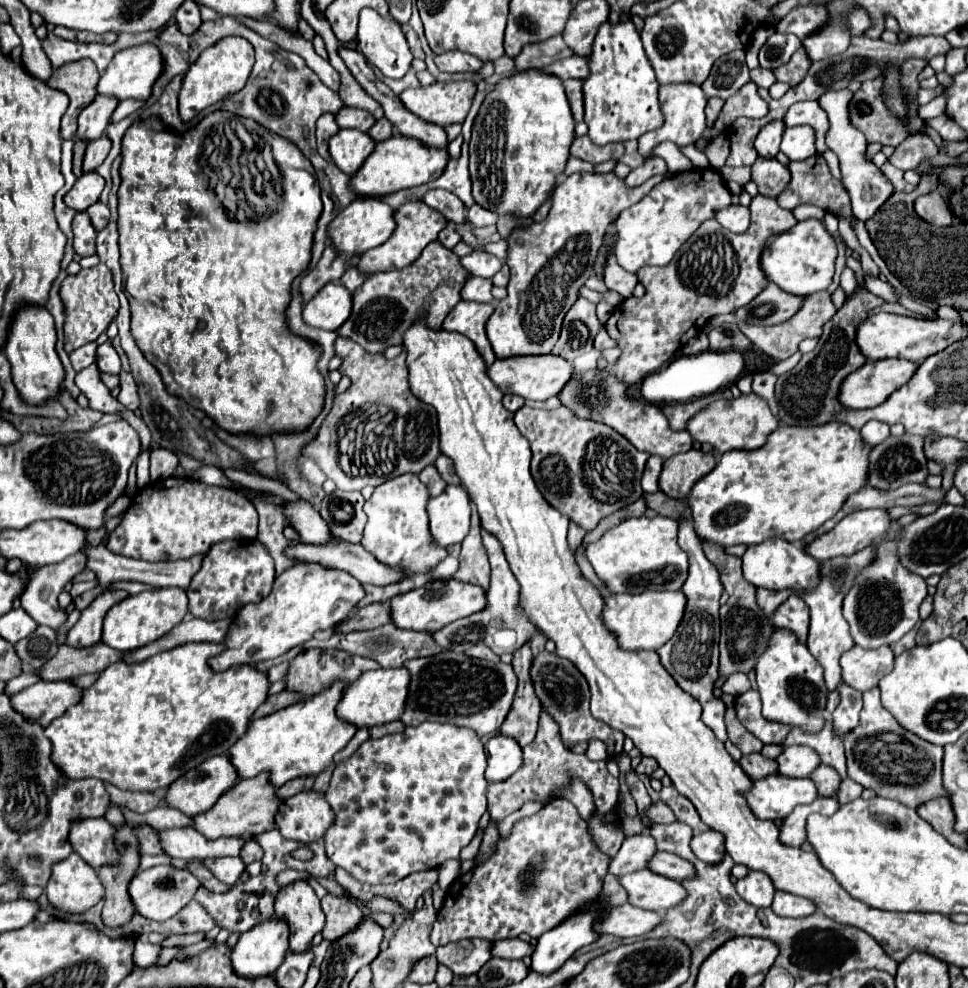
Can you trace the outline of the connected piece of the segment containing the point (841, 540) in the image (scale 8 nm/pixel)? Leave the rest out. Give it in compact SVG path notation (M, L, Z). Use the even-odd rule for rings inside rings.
M859 510L859 512L845 516L833 530L813 538L803 550L809 556L813 556L817 562L825 562L825 560L831 560L837 556L851 556L851 554L867 548L873 540L879 540L885 534L887 526L889 526L889 516L885 510Z

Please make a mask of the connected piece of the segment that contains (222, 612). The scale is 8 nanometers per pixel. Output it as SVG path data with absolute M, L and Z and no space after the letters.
M257 538L227 540L211 546L203 558L201 570L193 576L187 596L189 612L203 620L223 620L233 618L237 612L251 602L261 602L271 594L275 580L275 562L269 550Z

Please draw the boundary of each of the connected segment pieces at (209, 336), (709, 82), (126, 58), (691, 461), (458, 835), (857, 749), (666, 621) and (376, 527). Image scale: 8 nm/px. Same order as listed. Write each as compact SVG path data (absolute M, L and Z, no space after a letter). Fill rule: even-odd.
M215 110L215 112L211 112L211 114L207 114L195 128L191 128L191 130L187 130L187 132L181 132L181 134L175 134L169 126L165 126L159 118L149 118L149 120L145 120L145 122L135 122L127 132L125 132L125 136L123 136L123 150L121 150L121 156L123 156L123 162L121 162L121 186L119 186L119 192L117 192L117 196L119 196L119 218L117 218L117 230L119 230L119 248L121 248L121 268L123 268L123 276L125 276L125 294L129 296L129 306L131 306L131 334L133 334L133 338L135 338L135 342L137 342L137 346L139 346L139 350L143 352L143 356L161 372L161 376L163 376L163 382L165 382L165 386L167 386L167 390L171 390L171 394L175 394L175 396L179 396L179 398L183 398L189 406L195 406L195 408L199 408L199 410L203 410L209 418L213 418L215 420L215 424L219 426L219 428L223 428L223 430L227 430L227 432L231 432L231 434L245 434L245 432L253 432L253 434L271 434L271 432L281 432L281 430L285 430L285 432L293 432L293 430L305 430L313 420L315 420L315 416L321 412L321 408L323 408L323 376L317 372L317 358L319 358L319 348L313 344L313 342L309 342L309 340L303 340L303 338L299 338L299 336L295 336L295 334L291 334L289 332L289 328L287 328L287 324L285 324L285 318L283 318L283 312L285 312L285 308L287 308L287 304L289 304L289 300L291 300L291 294L289 294L289 288L291 288L291 282L309 266L309 260L311 260L311 244L313 244L313 230L315 230L315 222L317 222L317 218L319 218L319 210L321 210L321 198L319 198L319 184L317 184L317 178L315 178L315 170L313 170L313 166L311 166L311 162L301 154L301 150L293 144L293 142L289 142L287 138L283 138L283 136L279 136L279 134L273 134L271 130L267 130L267 128L263 128L259 122L255 122L255 120L251 120L251 118L243 118L243 116L237 116L237 114L231 114L231 112L227 112L227 110ZM243 126L247 126L247 130L251 130L251 132L255 132L255 134L259 134L257 136L257 142L261 142L263 146L259 146L257 142L255 142L255 134L249 134ZM281 180L283 180L283 202L281 202L281 206L279 206L279 194L281 194ZM243 218L263 218L263 220L259 220L259 222L243 222Z
M735 50L725 56L721 56L713 68L709 78L701 84L707 98L719 96L727 100L731 94L735 94L743 84L749 80L749 68L745 64L745 50Z
M143 44L143 46L131 46L125 48L121 52L115 54L115 58L111 60L111 64L107 66L105 74L99 78L97 84L97 94L103 96L113 96L117 100L147 100L151 94L151 86L155 82L155 78L161 74L163 66L161 66L161 54L153 44Z
M689 450L687 454L677 454L663 462L663 472L659 476L659 488L669 498L685 498L691 488L715 468L717 460L713 454L703 454L701 450Z
M423 722L417 728L405 728L399 734L383 736L383 738L377 738L377 740L369 738L367 742L363 742L359 746L359 750L347 762L343 762L335 768L331 784L327 788L327 802L331 804L331 808L337 814L335 826L331 826L331 830L327 830L327 838L325 838L327 856L335 862L335 866L345 868L355 878L359 878L361 882L367 882L367 884L391 884L391 882L397 882L399 878L405 878L407 874L413 874L413 872L419 872L419 870L431 870L431 868L441 866L449 858L459 858L461 848L471 842L471 838L477 832L479 820L487 810L487 782L483 778L485 766L487 766L487 758L485 758L483 742L475 734L475 730L469 730L469 728L463 728L463 726Z
M873 688L863 694L863 710L859 724L843 736L845 754L847 754L847 772L849 778L871 788L881 798L895 798L909 808L945 794L941 784L941 758L943 748L921 740L919 736L907 732L893 716L887 712L879 698L879 688ZM939 752L939 768L937 768Z
M646 590L641 594L609 594L605 596L605 606L601 612L601 620L611 630L623 650L657 650L663 646L671 634L675 634L681 618L683 618L685 598L683 592Z
M401 474L375 488L373 496L365 502L367 526L363 532L361 546L375 554L379 562L387 566L405 566L409 572L421 574L441 562L447 552L445 548L431 546L431 536L427 534L427 506L429 488L419 480L417 474Z

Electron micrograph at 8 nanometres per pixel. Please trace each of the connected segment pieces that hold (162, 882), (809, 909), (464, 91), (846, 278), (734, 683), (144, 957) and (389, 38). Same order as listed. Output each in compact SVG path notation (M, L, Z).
M167 864L167 866L153 866L149 870L135 874L135 878L131 880L131 886L129 886L129 894L131 894L131 900L139 914L143 914L145 918L151 918L151 920L167 920L167 918L175 916L187 902L193 900L195 890L199 886L201 886L199 880L187 868L179 870L179 868L173 868L171 864Z
M779 892L775 894L775 900L771 904L771 908L775 910L775 914L779 916L787 916L787 918L803 918L803 916L811 916L817 908L811 904L811 900L795 896L795 894L787 894L787 892Z
M435 82L431 86L421 86L417 90L401 92L401 102L409 112L425 122L437 124L441 128L451 124L463 124L471 100L475 96L475 82Z
M845 266L845 270L841 272L841 288L845 290L845 294L847 294L847 296L851 296L851 294L853 294L855 284L857 284L857 282L855 282L855 272L853 272L851 268L847 268L847 266Z
M737 672L737 674L731 674L721 688L723 688L725 694L739 696L741 692L747 692L751 688L751 684L749 684L749 678L743 672Z
M137 938L135 940L135 966L153 966L159 960L163 946L161 944L151 944L147 940Z
M363 8L359 20L359 52L389 78L401 78L411 66L411 50L397 20Z

